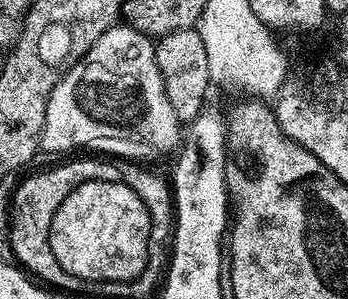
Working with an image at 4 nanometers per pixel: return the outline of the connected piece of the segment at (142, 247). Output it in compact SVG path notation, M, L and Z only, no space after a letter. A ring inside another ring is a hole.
M87 181L62 199L48 238L62 271L84 282L134 281L148 262L150 215L146 203L121 181Z

